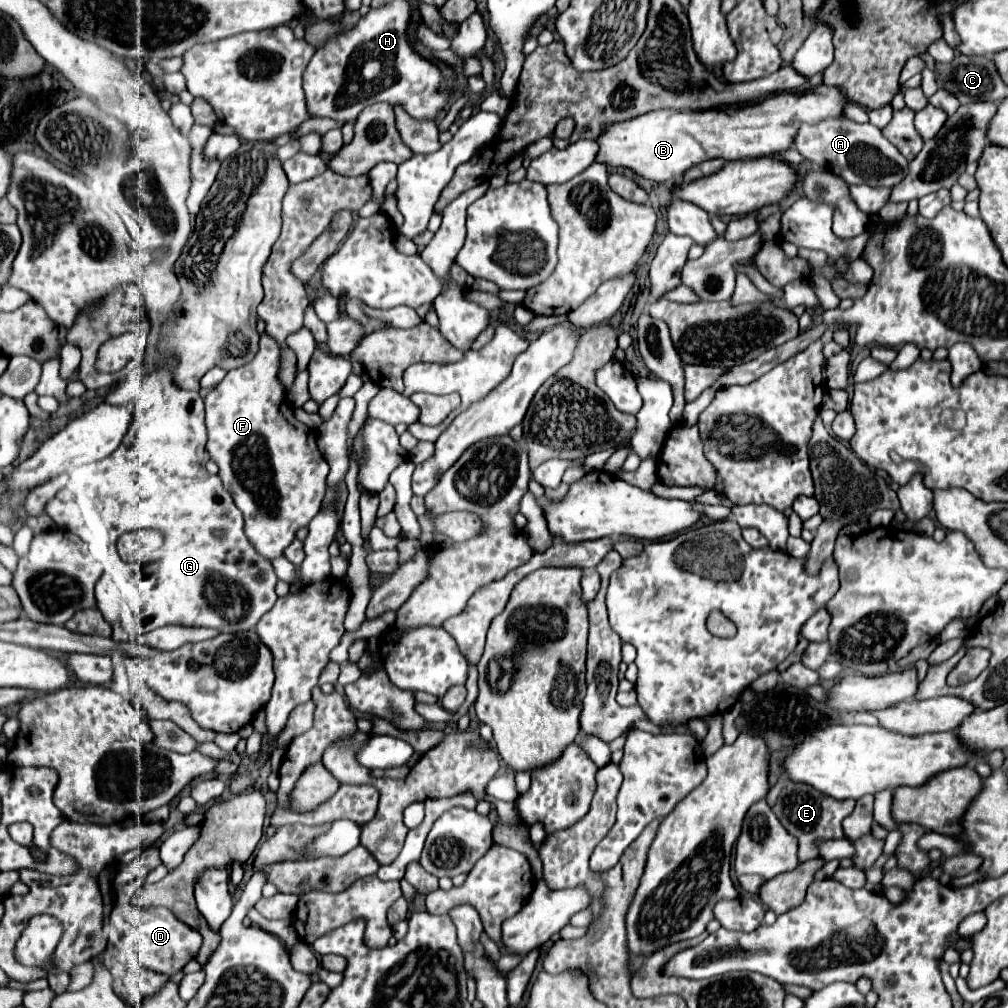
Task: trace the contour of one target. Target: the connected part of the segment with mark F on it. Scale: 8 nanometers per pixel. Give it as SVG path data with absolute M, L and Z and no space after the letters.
M269 332L261 334L257 356L235 370L229 370L221 384L205 396L205 424L207 424L207 452L211 460L219 466L219 478L225 490L233 496L235 504L245 518L245 534L249 542L263 554L267 560L273 560L283 554L283 550L293 542L295 532L301 526L307 526L311 518L319 512L325 496L325 478L329 474L329 464L317 448L317 434L309 426L301 424L293 408L287 404L285 388L279 380L283 348L273 340Z

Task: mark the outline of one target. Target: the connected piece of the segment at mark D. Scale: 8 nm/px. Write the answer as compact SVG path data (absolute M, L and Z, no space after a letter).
M117 904L111 912L113 926L123 934L123 938L131 940L135 952L145 968L173 976L193 958L193 954L201 946L201 934L183 924L173 916L171 910L159 908L137 908L133 904Z

